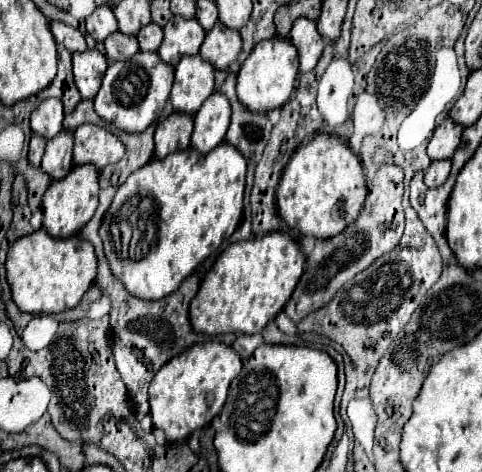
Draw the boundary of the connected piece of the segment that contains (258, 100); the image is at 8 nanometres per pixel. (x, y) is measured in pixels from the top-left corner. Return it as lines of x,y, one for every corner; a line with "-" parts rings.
270,38
262,40
254,46
252,54
242,62
238,70
238,100
250,112
270,112
274,108
282,108
294,92
294,80
298,76
298,50
286,38

